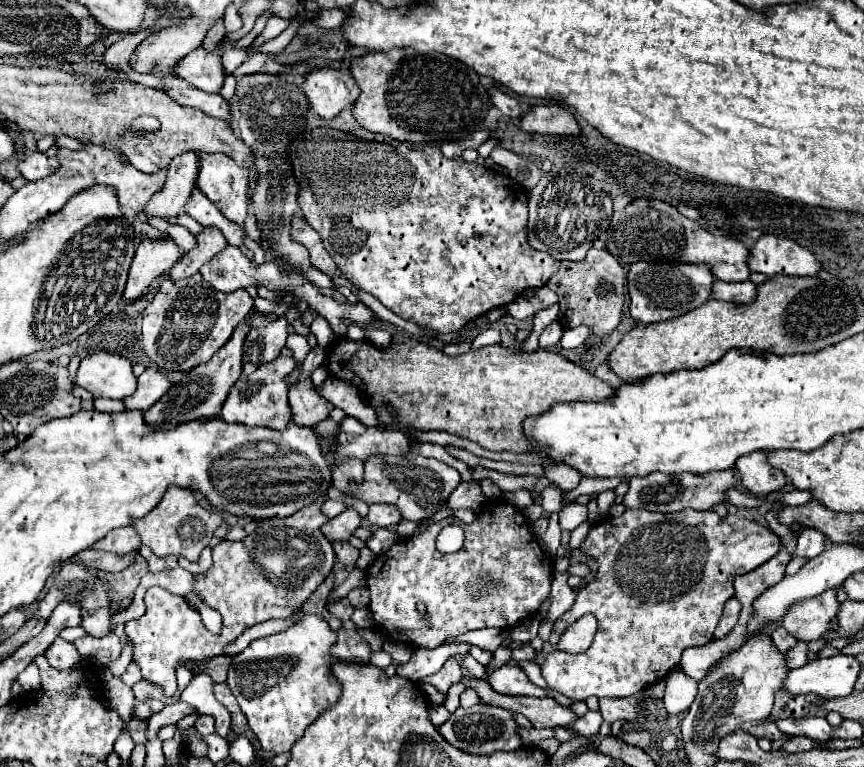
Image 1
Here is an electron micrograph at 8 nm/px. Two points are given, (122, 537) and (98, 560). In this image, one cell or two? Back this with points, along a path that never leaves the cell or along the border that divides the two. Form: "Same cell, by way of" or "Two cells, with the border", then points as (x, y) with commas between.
Two cells, with the border (92, 549), (96, 551), (115, 552), (116, 555), (123, 555), (128, 554), (132, 551), (139, 551)

